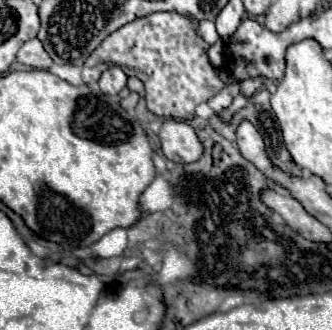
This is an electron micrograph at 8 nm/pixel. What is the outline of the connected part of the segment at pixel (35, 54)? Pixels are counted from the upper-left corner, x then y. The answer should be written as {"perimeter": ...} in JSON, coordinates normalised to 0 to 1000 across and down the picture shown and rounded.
{"perimeter":[[[93,118],[87,130],[75,130],[63,155],[51,161],[51,185],[87,203],[105,203],[105,209],[148,209],[160,197],[160,179],[130,148],[117,118]]]}

